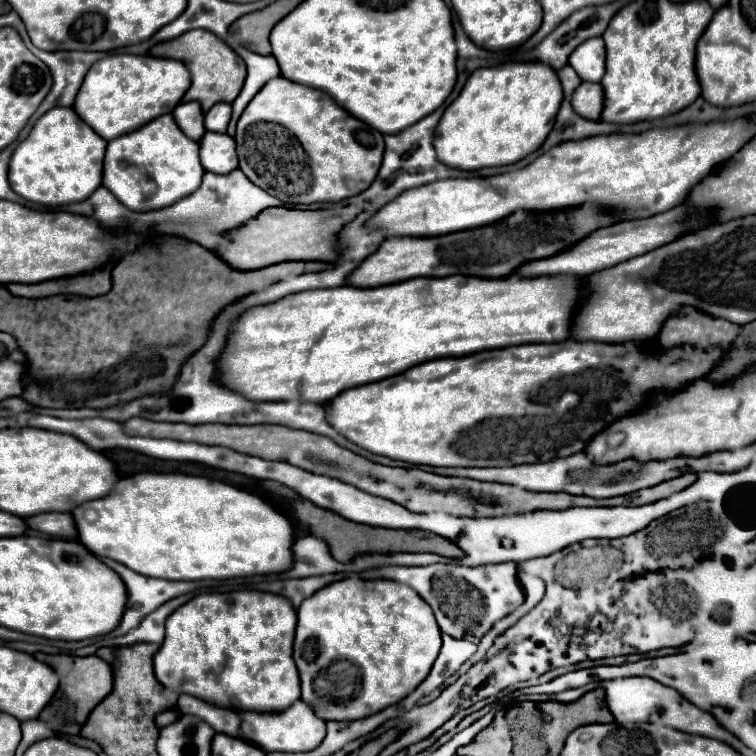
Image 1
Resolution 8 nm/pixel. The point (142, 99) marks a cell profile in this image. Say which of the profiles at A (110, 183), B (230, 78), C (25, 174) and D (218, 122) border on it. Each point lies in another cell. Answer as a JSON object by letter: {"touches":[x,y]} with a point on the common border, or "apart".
{"A":{"touches":[140,126]},"B":{"touches":[183,66]},"C":{"touches":[88,124]},"D":"apart"}

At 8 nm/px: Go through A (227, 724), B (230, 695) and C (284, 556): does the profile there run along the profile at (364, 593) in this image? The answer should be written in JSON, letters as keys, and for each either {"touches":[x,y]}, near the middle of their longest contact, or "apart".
{"A":{"touches":[312,711]},"B":{"touches":[299,682]},"C":"apart"}

